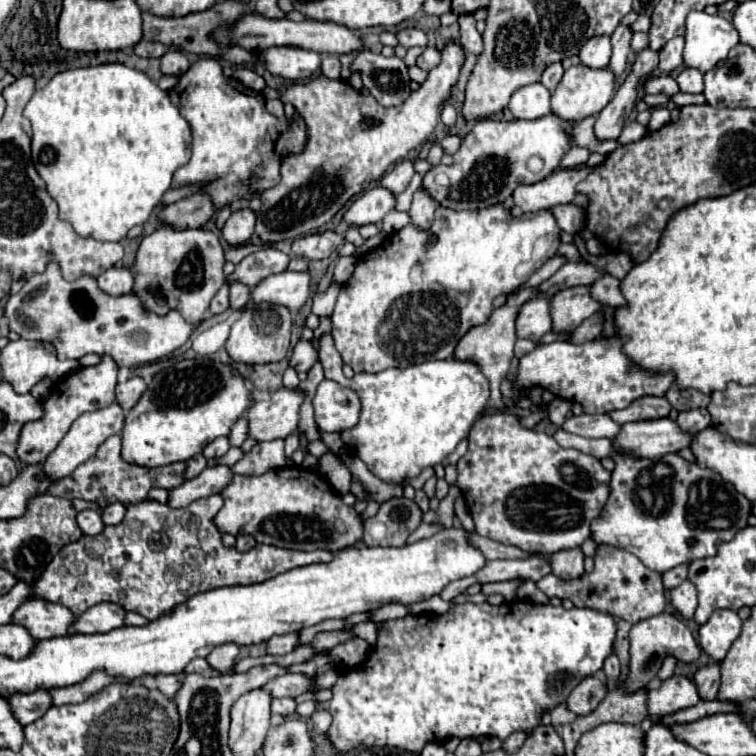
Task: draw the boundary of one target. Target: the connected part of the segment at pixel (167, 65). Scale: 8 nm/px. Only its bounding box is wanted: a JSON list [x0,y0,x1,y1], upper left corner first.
[160,51,190,75]

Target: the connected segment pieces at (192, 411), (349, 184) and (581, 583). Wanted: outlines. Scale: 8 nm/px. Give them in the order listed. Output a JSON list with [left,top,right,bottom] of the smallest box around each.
[[122,359,252,467],[256,41,466,243],[536,545,666,623]]

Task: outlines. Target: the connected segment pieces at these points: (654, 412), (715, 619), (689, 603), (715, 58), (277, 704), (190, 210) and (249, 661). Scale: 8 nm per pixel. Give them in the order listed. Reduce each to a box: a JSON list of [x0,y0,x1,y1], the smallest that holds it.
[[608,397,672,425],[698,609,742,661],[670,579,698,619],[684,11,738,73],[270,697,296,717],[158,193,214,229],[234,657,265,673]]

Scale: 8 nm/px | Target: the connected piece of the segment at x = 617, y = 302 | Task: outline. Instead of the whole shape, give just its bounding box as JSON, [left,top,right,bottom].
[590,273,626,307]

